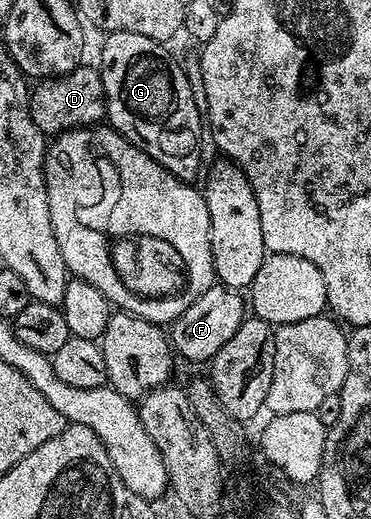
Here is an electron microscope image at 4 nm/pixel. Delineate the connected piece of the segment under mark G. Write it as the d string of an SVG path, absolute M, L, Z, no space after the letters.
M112 31L104 39L99 72L106 97L108 124L121 132L131 144L137 145L147 156L153 157L166 171L172 171L177 178L184 181L194 180L195 170L201 165L197 143L201 125L203 126L203 115L193 102L193 93L182 64L164 44L142 37L141 34Z

